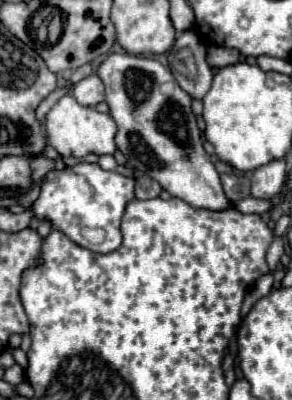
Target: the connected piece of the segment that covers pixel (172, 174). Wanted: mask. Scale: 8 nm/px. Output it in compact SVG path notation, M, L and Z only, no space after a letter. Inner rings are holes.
M110 53L96 69L96 75L106 85L106 103L110 107L110 115L118 125L116 145L124 153L128 167L156 179L172 197L186 201L196 209L224 211L232 209L232 201L224 195L220 175L214 169L210 155L202 147L202 135L196 125L196 117L190 109L192 97L178 85L172 71L164 67L160 61L150 57L134 57L128 53Z

